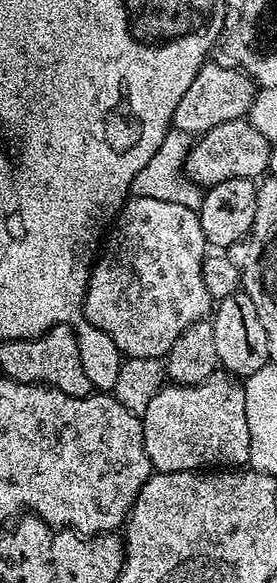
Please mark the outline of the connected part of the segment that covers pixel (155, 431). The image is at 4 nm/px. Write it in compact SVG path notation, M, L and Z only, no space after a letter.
M219 369L208 381L195 387L164 385L156 397L140 413L144 449L155 472L202 471L203 469L242 469L250 461L248 413L244 413L246 388L235 376Z

